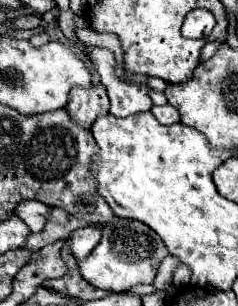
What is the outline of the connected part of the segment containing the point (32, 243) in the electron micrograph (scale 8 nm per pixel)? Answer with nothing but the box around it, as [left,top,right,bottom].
[22,208,84,250]

